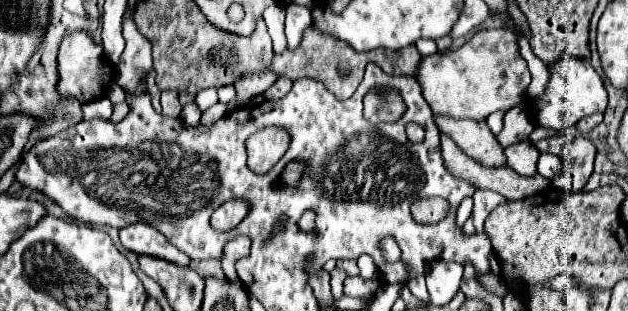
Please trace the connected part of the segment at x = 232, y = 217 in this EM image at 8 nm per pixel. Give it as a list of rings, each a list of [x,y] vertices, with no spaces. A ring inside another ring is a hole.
[[[229,200],[213,211],[210,224],[215,230],[231,230],[243,222],[249,214],[249,204],[245,200]]]

